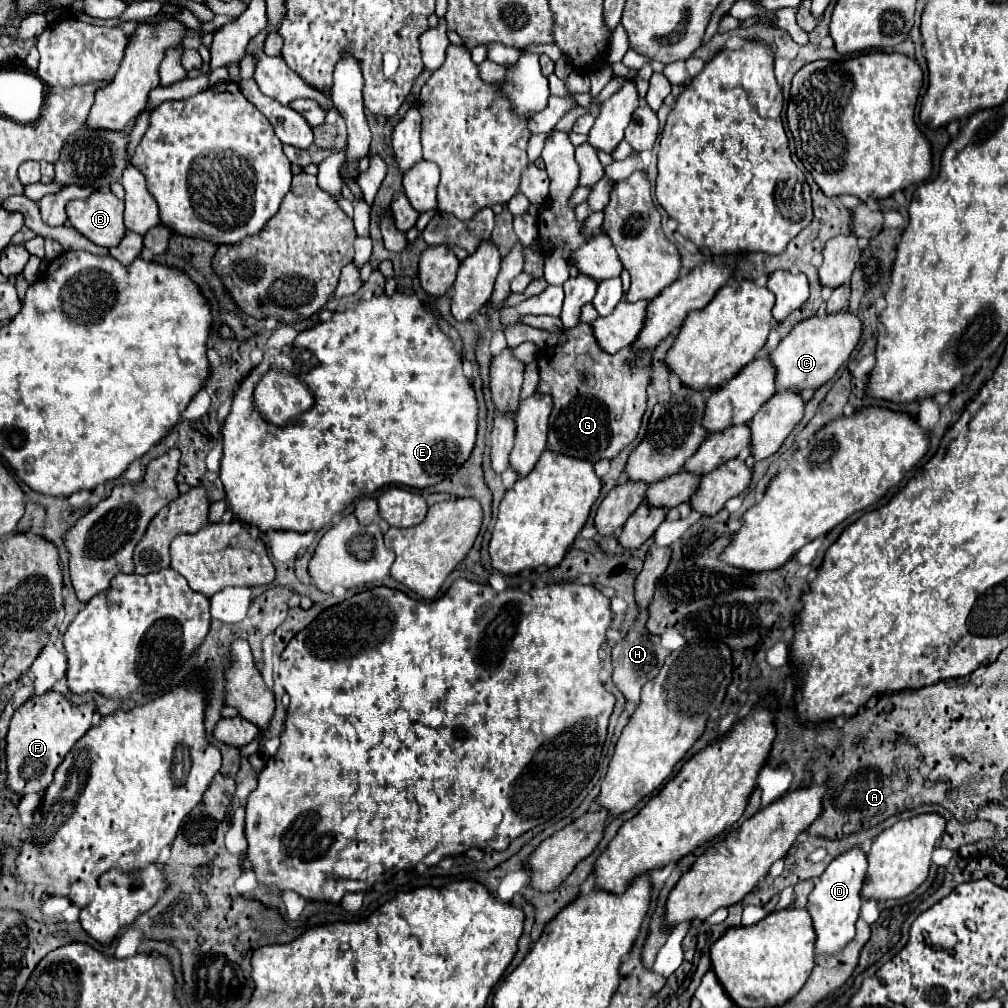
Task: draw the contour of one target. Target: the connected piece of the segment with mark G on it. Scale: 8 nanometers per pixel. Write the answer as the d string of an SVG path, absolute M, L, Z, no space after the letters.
M591 325L563 329L567 341L545 347L537 355L541 381L537 391L553 397L553 413L549 417L551 451L571 457L599 461L613 459L639 433L641 417L647 407L647 385L651 383L653 349L635 353L633 345L617 355L605 353L591 331Z

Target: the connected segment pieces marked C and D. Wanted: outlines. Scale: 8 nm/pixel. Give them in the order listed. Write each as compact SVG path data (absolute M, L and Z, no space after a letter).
M839 311L825 317L809 317L799 321L791 333L779 343L775 351L771 351L771 361L777 369L777 387L789 389L819 389L827 383L837 369L849 359L851 351L859 345L863 333L861 319L851 311Z
M857 845L841 853L839 857L835 857L829 863L829 867L823 871L823 875L815 879L815 889L811 891L807 901L807 911L813 919L813 927L817 933L817 943L815 943L817 955L837 953L837 949L843 949L849 943L849 939L853 939L855 921L859 917L859 909L863 903L861 885L863 885L865 873L867 873L867 855Z

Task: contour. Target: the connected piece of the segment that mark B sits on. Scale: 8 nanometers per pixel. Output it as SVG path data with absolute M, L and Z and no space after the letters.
M95 191L87 199L71 201L67 217L81 235L101 247L115 247L127 231L123 225L123 201L111 191Z

